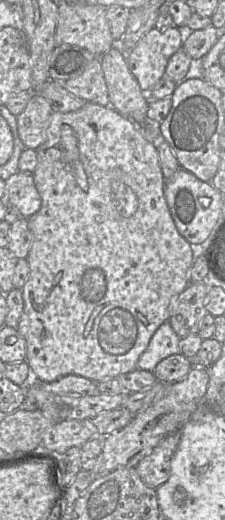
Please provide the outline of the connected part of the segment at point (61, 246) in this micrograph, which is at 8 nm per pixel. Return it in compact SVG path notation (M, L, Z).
M86 102L77 111L54 111L46 139L36 151L38 164L33 171L33 178L41 196L41 207L28 218L33 243L26 257L29 275L22 288L24 310L17 327L26 341L26 361L31 368L31 375L39 383L54 382L67 375L79 375L98 383L131 372L137 368L138 360L147 349L156 330L169 321L171 303L190 284L191 267L198 256L197 249L178 232L172 218L165 198L165 178L158 150L131 119L111 106Z

